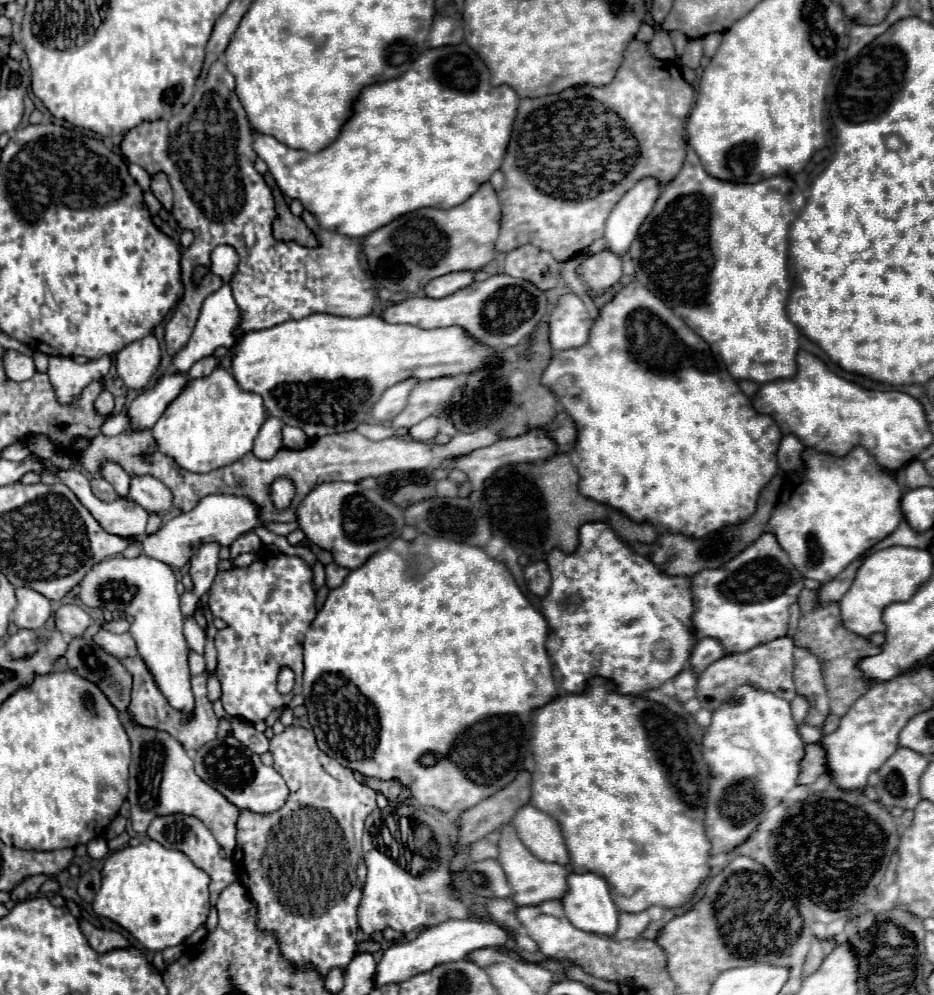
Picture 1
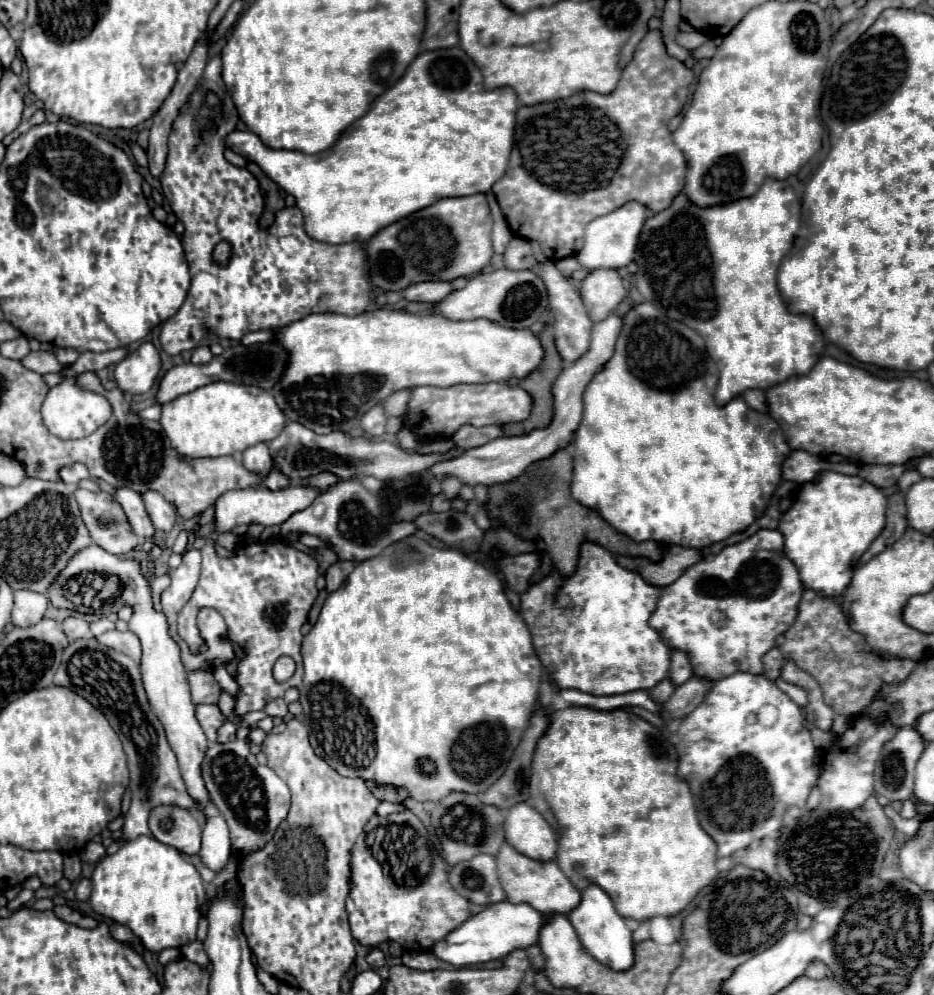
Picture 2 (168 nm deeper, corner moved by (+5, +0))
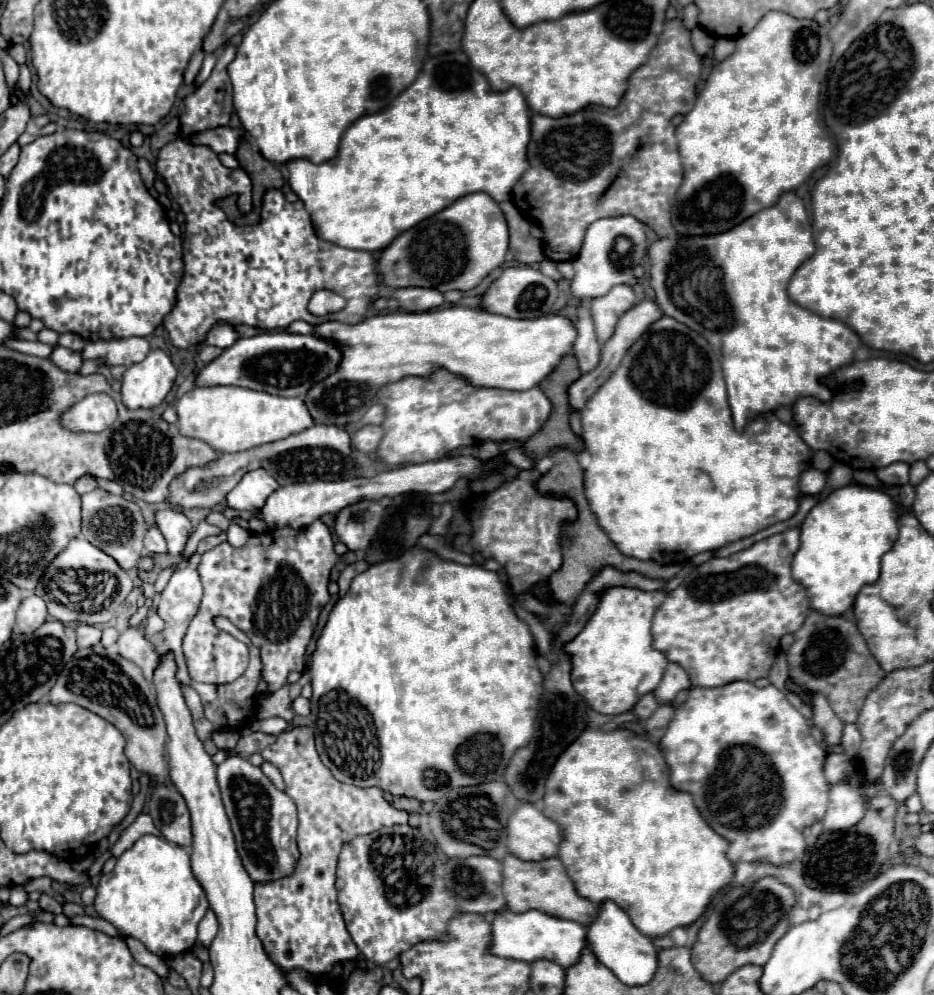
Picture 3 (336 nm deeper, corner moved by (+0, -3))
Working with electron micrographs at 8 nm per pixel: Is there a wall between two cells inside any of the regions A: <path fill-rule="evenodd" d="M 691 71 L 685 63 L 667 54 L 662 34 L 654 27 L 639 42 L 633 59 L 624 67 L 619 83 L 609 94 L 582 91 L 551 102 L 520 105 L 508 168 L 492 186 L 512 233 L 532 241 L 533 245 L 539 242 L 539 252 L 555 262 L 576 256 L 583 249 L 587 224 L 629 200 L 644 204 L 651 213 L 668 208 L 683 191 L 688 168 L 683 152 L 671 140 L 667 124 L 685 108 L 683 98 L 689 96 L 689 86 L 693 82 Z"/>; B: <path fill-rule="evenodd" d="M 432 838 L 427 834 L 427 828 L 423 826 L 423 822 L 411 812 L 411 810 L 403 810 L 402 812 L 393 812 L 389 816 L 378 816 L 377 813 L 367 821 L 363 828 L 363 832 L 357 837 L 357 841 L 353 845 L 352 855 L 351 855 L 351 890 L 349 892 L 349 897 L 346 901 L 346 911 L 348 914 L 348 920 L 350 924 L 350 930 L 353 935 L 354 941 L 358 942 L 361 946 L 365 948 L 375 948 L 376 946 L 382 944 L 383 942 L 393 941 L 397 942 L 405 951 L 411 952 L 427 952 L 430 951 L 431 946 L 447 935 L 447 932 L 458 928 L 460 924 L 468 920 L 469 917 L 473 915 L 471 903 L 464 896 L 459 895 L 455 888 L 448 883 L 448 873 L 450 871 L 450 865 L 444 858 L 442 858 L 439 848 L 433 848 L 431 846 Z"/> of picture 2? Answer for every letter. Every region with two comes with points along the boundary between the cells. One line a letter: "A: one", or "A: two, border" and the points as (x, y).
A: one
B: one

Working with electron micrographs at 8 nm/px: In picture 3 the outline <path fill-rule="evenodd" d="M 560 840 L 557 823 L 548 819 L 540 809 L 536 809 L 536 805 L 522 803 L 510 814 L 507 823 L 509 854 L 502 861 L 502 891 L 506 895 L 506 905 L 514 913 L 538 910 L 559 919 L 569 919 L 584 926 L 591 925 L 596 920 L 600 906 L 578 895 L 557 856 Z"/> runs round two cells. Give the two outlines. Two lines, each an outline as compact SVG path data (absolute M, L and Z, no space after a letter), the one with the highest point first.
M522 803L510 814L507 823L509 854L524 861L541 861L557 856L560 829L536 805Z
M506 854L502 867L502 891L506 895L506 905L508 905L509 911L525 913L538 910L552 915L552 917L582 923L584 926L591 925L596 920L600 906L578 895L574 883L568 877L558 856L534 862L516 858L516 855Z

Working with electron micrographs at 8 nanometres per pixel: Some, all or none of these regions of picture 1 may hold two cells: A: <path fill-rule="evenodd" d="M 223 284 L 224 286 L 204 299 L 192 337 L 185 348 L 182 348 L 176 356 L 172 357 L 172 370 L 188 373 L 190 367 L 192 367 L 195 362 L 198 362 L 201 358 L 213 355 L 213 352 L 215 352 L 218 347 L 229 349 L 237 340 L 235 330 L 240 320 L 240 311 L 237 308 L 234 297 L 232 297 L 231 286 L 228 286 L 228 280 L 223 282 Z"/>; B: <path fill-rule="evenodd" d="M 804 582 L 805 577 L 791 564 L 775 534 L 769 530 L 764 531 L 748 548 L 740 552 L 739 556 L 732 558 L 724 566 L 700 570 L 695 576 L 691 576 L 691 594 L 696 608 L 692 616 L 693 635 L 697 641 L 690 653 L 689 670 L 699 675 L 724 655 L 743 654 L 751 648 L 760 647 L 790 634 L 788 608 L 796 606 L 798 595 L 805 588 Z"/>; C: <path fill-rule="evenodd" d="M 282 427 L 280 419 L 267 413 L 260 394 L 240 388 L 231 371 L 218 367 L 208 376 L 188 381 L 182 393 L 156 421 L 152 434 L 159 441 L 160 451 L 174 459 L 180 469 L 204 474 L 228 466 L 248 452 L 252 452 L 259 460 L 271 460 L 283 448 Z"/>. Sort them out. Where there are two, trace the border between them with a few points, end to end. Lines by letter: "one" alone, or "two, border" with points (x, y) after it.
A: one
B: two, border (697, 641), (703, 637), (715, 638), (725, 654)
C: two, border (268, 414), (265, 422), (257, 431), (251, 451)

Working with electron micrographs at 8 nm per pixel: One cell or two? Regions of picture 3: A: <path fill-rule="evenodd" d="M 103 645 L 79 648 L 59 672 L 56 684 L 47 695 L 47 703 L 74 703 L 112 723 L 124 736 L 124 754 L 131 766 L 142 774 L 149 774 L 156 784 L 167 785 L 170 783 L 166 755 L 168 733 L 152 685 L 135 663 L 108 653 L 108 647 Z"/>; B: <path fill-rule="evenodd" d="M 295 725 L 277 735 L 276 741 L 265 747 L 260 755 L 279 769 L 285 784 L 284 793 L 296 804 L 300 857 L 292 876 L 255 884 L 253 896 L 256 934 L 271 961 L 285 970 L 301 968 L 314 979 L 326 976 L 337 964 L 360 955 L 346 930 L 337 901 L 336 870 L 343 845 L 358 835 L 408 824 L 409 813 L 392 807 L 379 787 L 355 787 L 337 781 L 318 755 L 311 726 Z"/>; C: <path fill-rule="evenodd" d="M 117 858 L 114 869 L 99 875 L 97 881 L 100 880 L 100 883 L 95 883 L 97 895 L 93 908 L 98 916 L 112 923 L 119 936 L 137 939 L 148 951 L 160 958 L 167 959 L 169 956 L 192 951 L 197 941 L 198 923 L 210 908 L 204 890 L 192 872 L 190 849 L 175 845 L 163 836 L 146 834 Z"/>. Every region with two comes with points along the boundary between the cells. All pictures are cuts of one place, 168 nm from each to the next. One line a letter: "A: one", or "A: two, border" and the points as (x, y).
A: one
B: one
C: one

